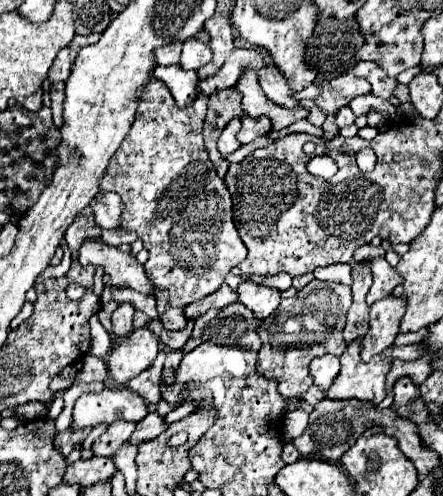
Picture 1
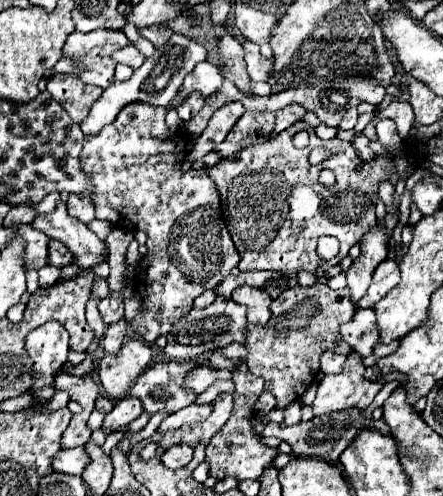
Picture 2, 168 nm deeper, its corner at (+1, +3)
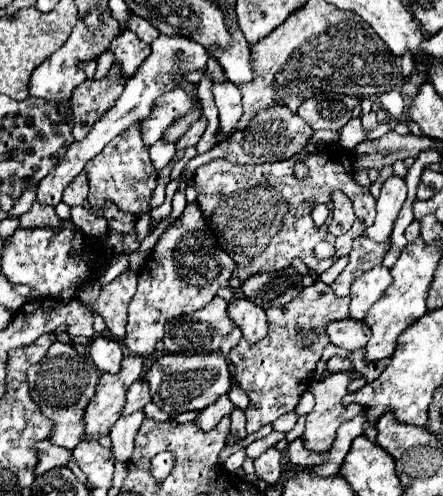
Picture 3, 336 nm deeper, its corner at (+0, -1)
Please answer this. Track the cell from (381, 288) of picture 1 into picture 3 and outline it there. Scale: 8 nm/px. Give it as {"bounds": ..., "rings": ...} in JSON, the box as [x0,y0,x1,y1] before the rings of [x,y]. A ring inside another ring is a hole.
{"bounds":[349,264,391,320],"rings":[[[381,264],[357,276],[351,284],[351,294],[349,294],[351,296],[349,318],[363,320],[371,304],[375,304],[379,296],[383,296],[383,292],[387,290],[387,284],[391,284],[391,274],[389,274],[389,268]]]}

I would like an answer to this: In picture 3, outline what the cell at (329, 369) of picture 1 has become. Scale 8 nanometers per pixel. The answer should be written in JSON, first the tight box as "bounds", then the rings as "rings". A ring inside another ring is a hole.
{"bounds":[327,356,353,372],"rings":[[[339,356],[331,358],[331,360],[327,362],[327,366],[329,366],[329,372],[351,372],[351,370],[353,370],[351,362],[349,362],[347,358],[339,358]]]}

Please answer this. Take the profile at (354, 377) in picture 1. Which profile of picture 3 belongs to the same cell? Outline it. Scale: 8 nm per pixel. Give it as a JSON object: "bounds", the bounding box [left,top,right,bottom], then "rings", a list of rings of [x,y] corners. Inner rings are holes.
{"bounds":[303,374,361,452],"rings":[[[329,374],[325,376],[323,380],[319,382],[313,382],[309,386],[309,392],[315,396],[315,408],[311,414],[307,414],[307,420],[305,420],[305,432],[303,432],[303,444],[307,450],[311,452],[327,452],[331,446],[333,446],[333,440],[335,440],[335,432],[337,428],[347,422],[347,420],[353,420],[357,414],[361,414],[361,406],[343,406],[341,404],[341,398],[347,394],[347,386],[349,386],[351,378],[349,374]]]}

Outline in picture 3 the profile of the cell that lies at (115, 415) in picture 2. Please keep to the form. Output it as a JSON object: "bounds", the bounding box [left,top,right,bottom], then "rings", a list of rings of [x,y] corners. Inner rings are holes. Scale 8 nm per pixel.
{"bounds":[123,378,151,414],"rings":[[[139,378],[135,380],[135,384],[131,384],[131,388],[127,390],[127,404],[125,404],[125,410],[123,414],[131,414],[131,412],[137,412],[137,410],[143,410],[143,406],[151,402],[151,394],[149,394],[149,384]]]}

